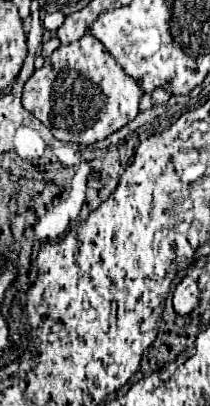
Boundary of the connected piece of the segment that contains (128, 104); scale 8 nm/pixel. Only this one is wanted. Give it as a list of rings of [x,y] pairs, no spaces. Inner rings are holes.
[[[84,35],[76,43],[62,45],[56,49],[46,61],[44,67],[34,71],[34,75],[26,81],[24,93],[22,93],[22,105],[26,111],[30,111],[36,119],[40,119],[56,139],[64,143],[78,143],[78,145],[90,145],[96,141],[106,139],[126,123],[130,123],[138,115],[138,103],[142,99],[144,91],[138,87],[138,83],[124,73],[124,69],[116,63],[116,59],[106,51],[106,47],[94,37]]]

